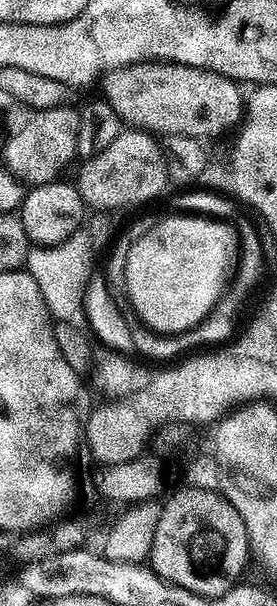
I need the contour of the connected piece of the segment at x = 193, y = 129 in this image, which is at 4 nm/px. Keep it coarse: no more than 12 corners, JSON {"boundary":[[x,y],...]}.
{"boundary":[[175,61],[101,78],[120,121],[199,139],[244,117],[239,82]]}

